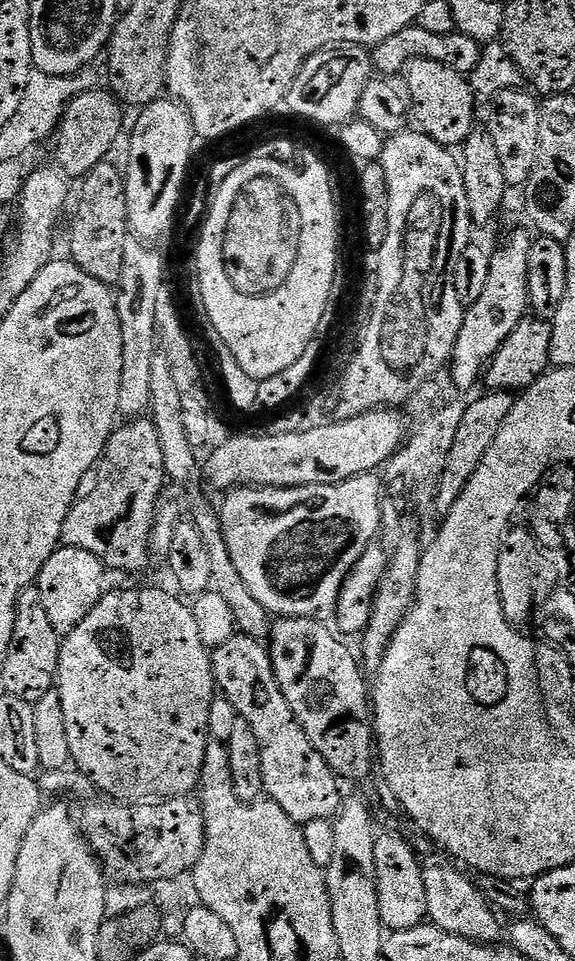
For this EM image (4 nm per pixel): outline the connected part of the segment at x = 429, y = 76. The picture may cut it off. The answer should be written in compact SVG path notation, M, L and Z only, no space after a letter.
M413 60L406 69L408 76L407 91L414 105L414 116L420 119L419 127L427 132L430 138L445 146L463 145L468 135L477 127L476 103L478 97L465 73L457 72L442 62L433 60Z

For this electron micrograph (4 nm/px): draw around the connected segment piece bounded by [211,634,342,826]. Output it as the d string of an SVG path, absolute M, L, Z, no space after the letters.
M237 634L230 638L230 642L218 646L211 653L211 657L212 673L216 675L217 689L236 707L235 715L239 719L250 722L250 726L254 726L254 734L258 734L258 746L262 750L264 791L267 799L282 806L282 810L286 810L286 814L290 814L290 818L301 826L309 826L308 824L314 823L315 820L324 820L327 816L335 817L342 808L341 781L326 762L326 758L322 758L322 754L314 750L306 730L297 722L296 715L292 713L292 707L286 702L276 681L269 649L252 636Z

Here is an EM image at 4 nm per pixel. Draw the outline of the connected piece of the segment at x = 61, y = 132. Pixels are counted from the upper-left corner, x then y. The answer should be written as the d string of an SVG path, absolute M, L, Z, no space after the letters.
M102 91L83 92L70 101L54 133L55 163L69 177L83 178L94 166L105 163L109 159L108 151L115 146L116 139L124 128L125 109L111 91Z

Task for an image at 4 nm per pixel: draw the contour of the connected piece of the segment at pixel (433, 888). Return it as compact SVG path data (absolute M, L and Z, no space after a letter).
M444 864L425 867L424 881L426 882L426 900L428 902L427 919L437 928L446 930L455 936L467 940L475 940L478 944L495 945L500 936L501 917L494 911L487 896L480 891L475 883L472 884L459 872L461 869L447 868Z

